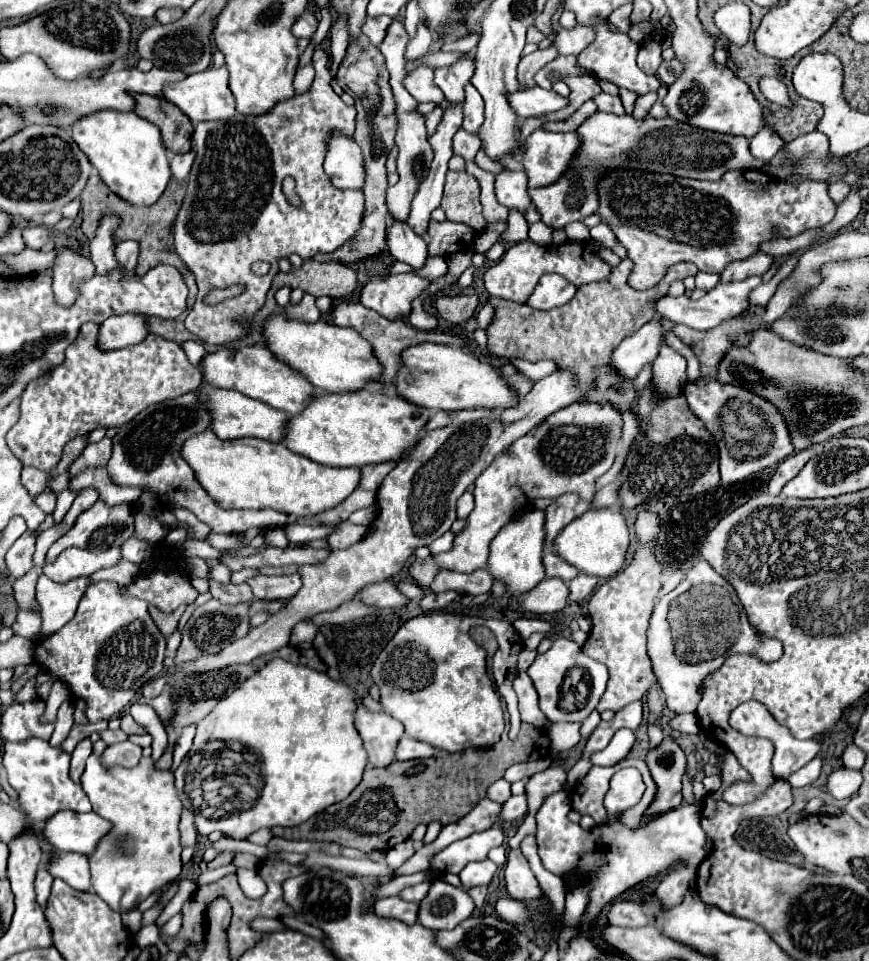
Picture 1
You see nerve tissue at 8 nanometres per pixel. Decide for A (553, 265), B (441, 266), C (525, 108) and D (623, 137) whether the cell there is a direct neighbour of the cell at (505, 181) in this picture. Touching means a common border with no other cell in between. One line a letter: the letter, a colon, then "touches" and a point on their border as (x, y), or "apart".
A: apart
B: apart
C: apart
D: touches (528, 195)

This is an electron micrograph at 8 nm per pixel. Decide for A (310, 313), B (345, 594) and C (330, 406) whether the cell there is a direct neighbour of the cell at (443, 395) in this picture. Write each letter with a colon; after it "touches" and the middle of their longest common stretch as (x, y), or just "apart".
A: apart
B: touches (510, 406)
C: touches (411, 402)

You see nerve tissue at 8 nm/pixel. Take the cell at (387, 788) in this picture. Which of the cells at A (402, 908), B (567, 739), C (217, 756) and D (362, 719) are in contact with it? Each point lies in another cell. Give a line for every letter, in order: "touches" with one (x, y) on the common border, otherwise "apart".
A: apart
B: touches (549, 742)
C: touches (326, 808)
D: touches (382, 767)

